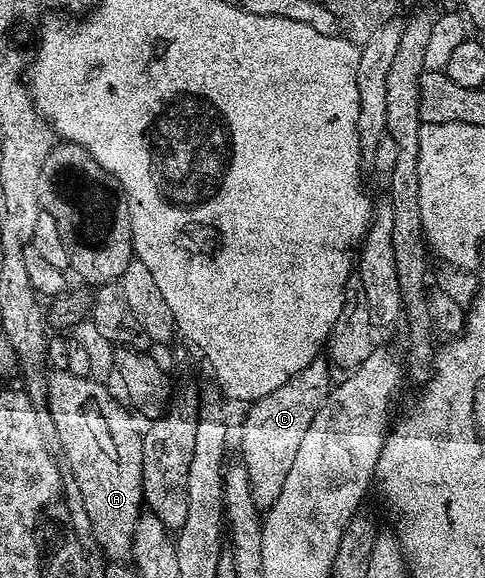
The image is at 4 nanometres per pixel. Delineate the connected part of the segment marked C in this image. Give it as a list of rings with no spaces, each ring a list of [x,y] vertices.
[[[319,359],[308,363],[306,367],[284,387],[276,387],[272,395],[264,395],[264,399],[253,402],[242,421],[242,457],[241,464],[248,471],[248,483],[252,491],[252,499],[259,511],[272,507],[276,495],[284,488],[284,479],[288,479],[288,470],[296,459],[298,448],[308,432],[312,419],[316,419],[316,411],[328,399],[332,388],[330,381],[331,366]]]

